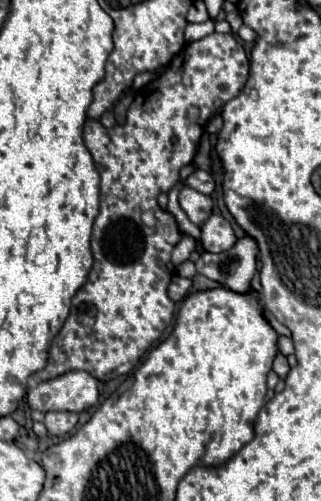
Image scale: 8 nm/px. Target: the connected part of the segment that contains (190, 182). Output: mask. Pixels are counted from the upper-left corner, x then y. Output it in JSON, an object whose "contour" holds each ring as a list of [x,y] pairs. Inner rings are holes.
{"contour":[[[196,169],[192,175],[188,175],[184,179],[184,185],[192,187],[204,195],[210,195],[214,191],[214,179],[206,171],[200,171],[200,169]]]}

